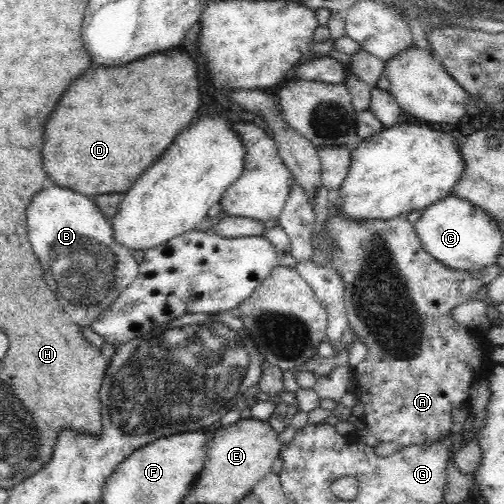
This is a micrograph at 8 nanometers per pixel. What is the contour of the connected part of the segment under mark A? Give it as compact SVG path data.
M335 208L329 212L330 218L327 220L325 231L319 235L319 249L315 252L319 263L322 266L332 267L336 273L340 273L342 281L344 281L344 303L347 313L348 326L354 331L354 338L364 341L367 347L367 359L356 367L356 375L354 378L356 398L359 404L363 406L362 419L370 432L373 433L378 442L396 442L401 448L408 448L412 444L432 444L438 442L441 438L448 436L450 430L453 430L452 410L458 408L470 401L470 386L479 379L487 378L488 370L492 366L492 361L489 358L490 350L492 349L489 342L485 341L485 336L480 333L469 331L468 328L463 328L453 317L454 308L460 307L469 301L474 301L476 294L484 285L492 282L501 268L494 264L483 266L477 273L470 271L454 270L446 267L437 261L430 253L424 250L417 232L413 227L413 223L406 219L406 213L396 216L390 220L362 220L362 222L354 222L343 218Z

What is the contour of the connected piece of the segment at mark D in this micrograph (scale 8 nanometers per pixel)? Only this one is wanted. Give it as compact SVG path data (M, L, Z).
M174 48L150 54L118 68L90 66L78 80L70 84L68 92L64 92L56 110L48 118L42 148L44 170L60 188L86 192L91 198L96 194L126 192L140 178L140 174L164 154L180 130L192 124L198 108L200 92L196 62Z

